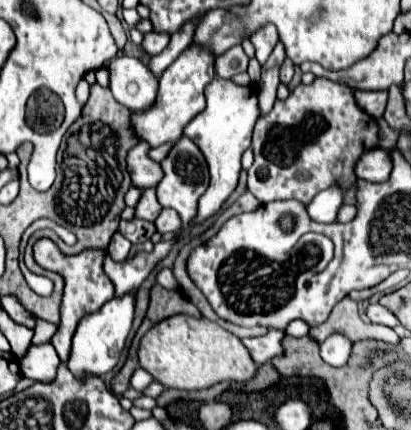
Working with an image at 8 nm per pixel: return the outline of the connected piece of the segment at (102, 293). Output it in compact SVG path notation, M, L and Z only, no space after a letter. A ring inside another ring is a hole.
M41 240L35 248L35 254L39 256L55 256L55 272L59 272L65 278L65 294L63 294L63 304L61 304L61 322L57 330L57 354L61 362L67 362L69 350L71 350L71 338L77 328L77 322L89 314L95 312L107 302L109 298L115 296L115 286L111 278L103 270L103 260L105 260L105 250L83 250L77 256L63 256L59 248L51 240Z

